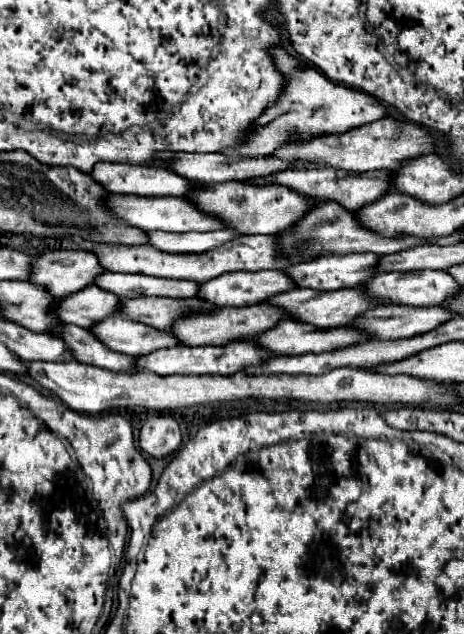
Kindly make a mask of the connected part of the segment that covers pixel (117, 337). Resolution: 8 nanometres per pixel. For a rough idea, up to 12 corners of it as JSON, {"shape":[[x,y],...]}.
{"shape":[[117,313],[89,331],[133,357],[177,345],[169,331]]}

